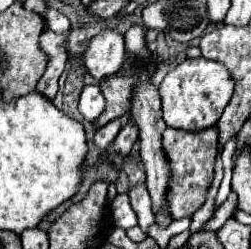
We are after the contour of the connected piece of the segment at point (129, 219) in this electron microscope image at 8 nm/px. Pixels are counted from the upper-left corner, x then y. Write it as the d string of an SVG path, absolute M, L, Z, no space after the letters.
M126 193L116 195L114 203L110 205L110 211L112 211L112 219L114 219L114 225L116 225L116 227L130 229L130 227L138 225L136 213L132 211L132 207L130 207L130 199L128 199Z

